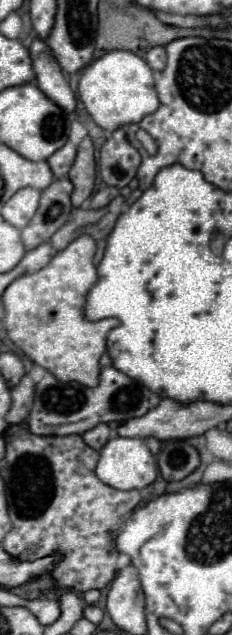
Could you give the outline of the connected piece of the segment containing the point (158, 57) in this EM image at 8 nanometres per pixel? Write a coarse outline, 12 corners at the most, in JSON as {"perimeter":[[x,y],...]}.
{"perimeter":[[162,46],[150,48],[146,62],[160,72],[166,64],[166,50]]}

